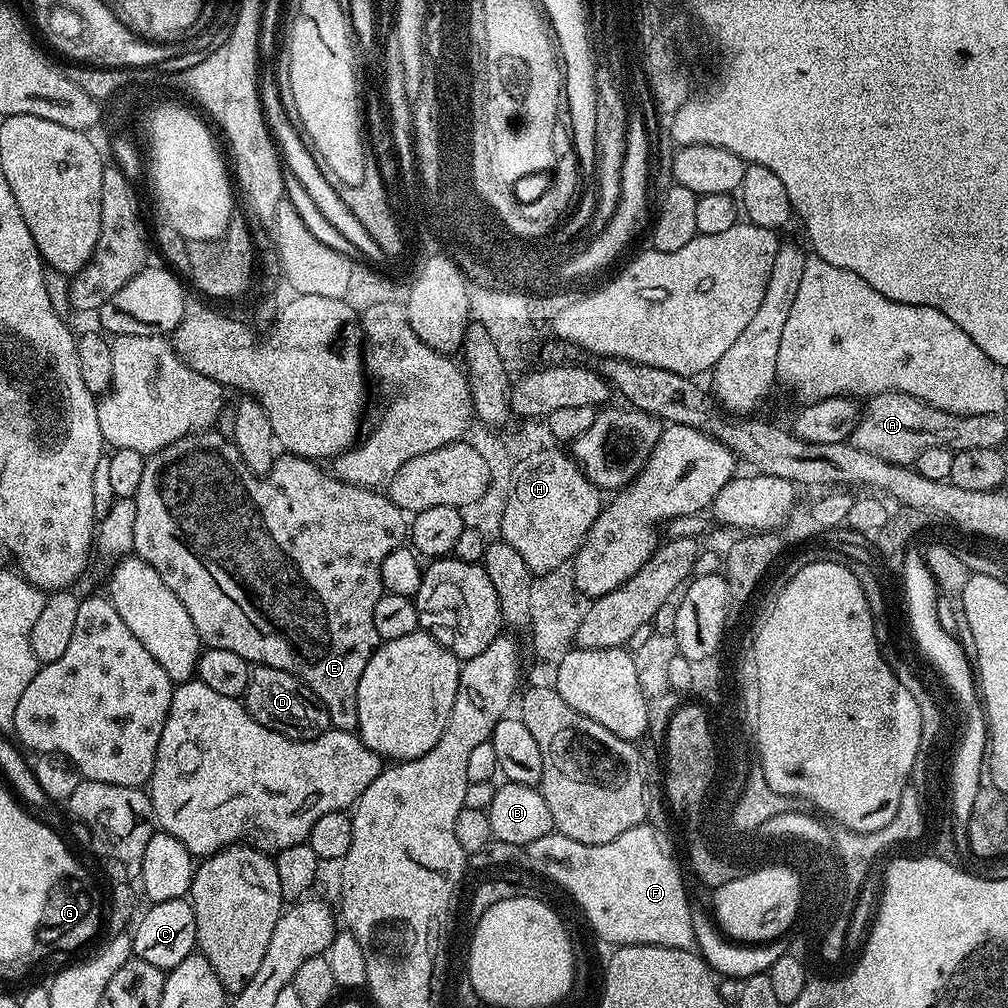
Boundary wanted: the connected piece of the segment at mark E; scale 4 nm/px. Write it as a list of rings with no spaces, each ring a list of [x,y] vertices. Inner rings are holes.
[[[197,430],[191,432],[189,436],[183,436],[178,442],[174,442],[170,446],[152,453],[151,456],[145,459],[144,469],[142,470],[142,483],[139,484],[134,497],[136,509],[134,510],[134,542],[132,543],[132,552],[138,559],[145,560],[147,564],[152,566],[158,572],[158,578],[162,578],[162,582],[166,582],[166,586],[170,586],[170,590],[174,590],[174,594],[178,594],[178,602],[182,602],[182,606],[186,606],[186,614],[190,614],[190,622],[194,622],[197,634],[199,634],[201,641],[207,647],[217,648],[218,650],[234,650],[234,654],[238,654],[243,660],[248,661],[249,665],[259,666],[265,664],[274,670],[282,670],[286,674],[297,676],[303,684],[310,686],[310,690],[314,690],[314,694],[318,694],[322,706],[326,706],[329,725],[335,731],[356,732],[358,729],[358,682],[362,682],[362,670],[366,670],[366,662],[370,662],[370,658],[376,653],[377,648],[382,643],[378,630],[374,630],[374,605],[378,602],[378,598],[385,593],[384,583],[382,582],[382,561],[386,558],[386,554],[390,554],[390,550],[399,548],[405,543],[406,537],[410,532],[410,524],[406,519],[406,514],[394,503],[392,497],[383,491],[361,488],[359,484],[347,484],[346,481],[339,480],[331,471],[325,470],[323,472],[320,469],[323,467],[317,461],[306,460],[302,456],[281,455],[276,463],[272,465],[272,469],[261,478],[246,466],[246,462],[242,462],[242,454],[238,454],[238,450],[231,439],[225,433],[223,436],[222,433],[216,431]]]

